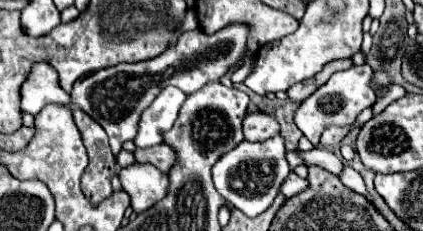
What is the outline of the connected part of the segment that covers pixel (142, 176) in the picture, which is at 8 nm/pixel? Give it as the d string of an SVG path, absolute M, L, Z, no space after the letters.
M133 164L119 172L119 180L123 190L131 198L133 212L145 212L155 202L165 198L165 190L169 186L167 174L159 172L151 164Z

